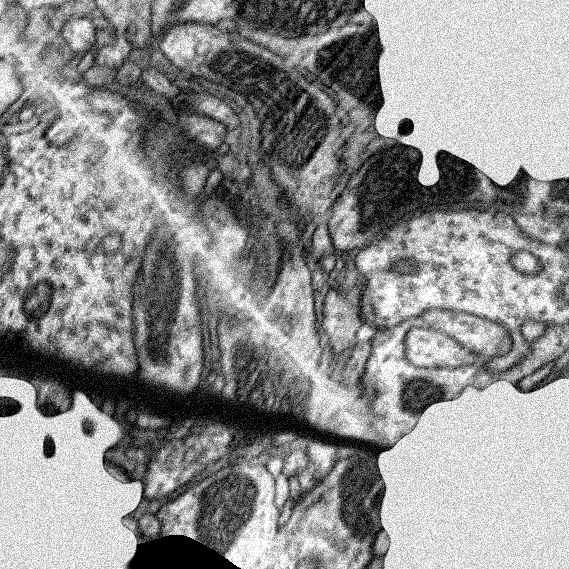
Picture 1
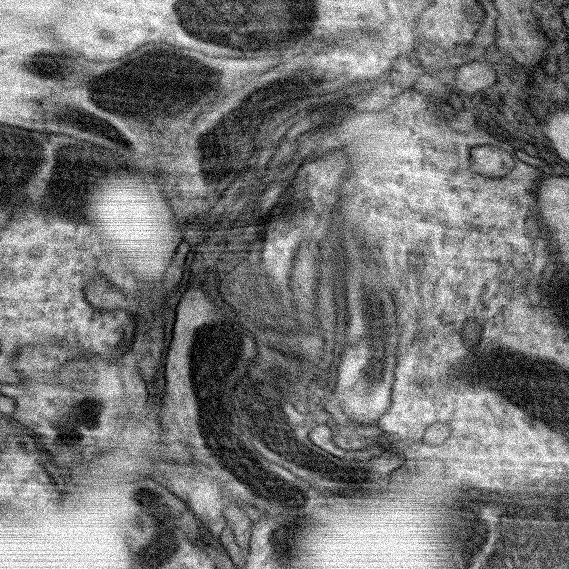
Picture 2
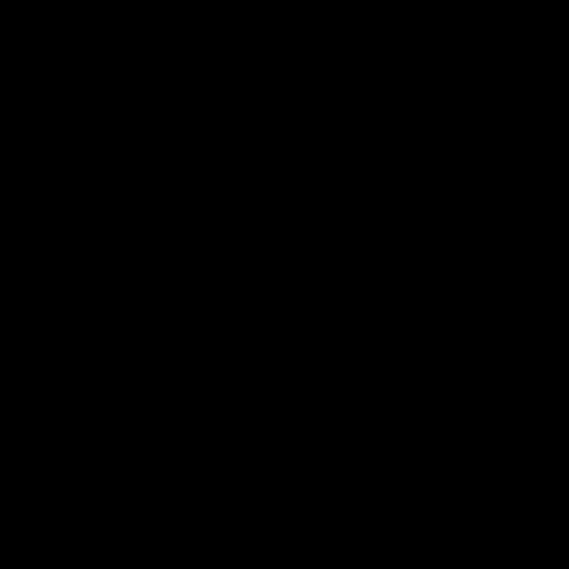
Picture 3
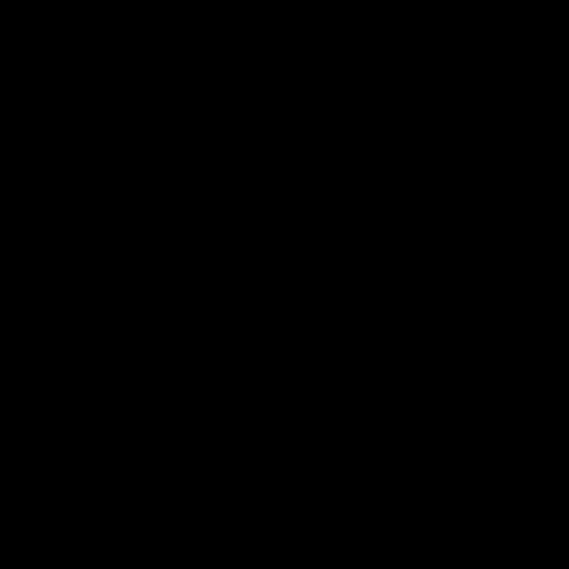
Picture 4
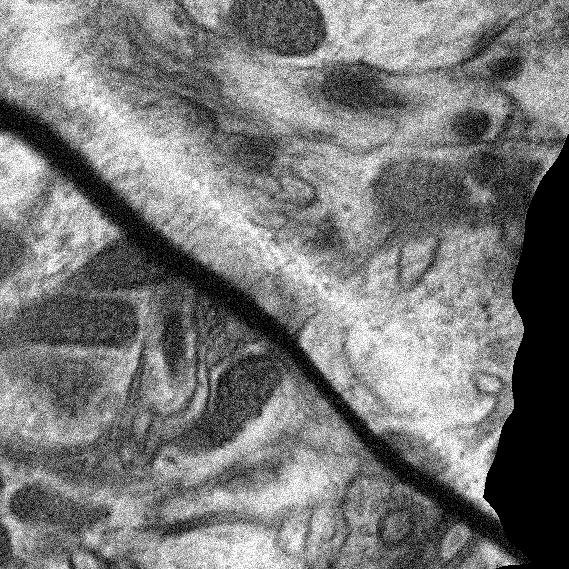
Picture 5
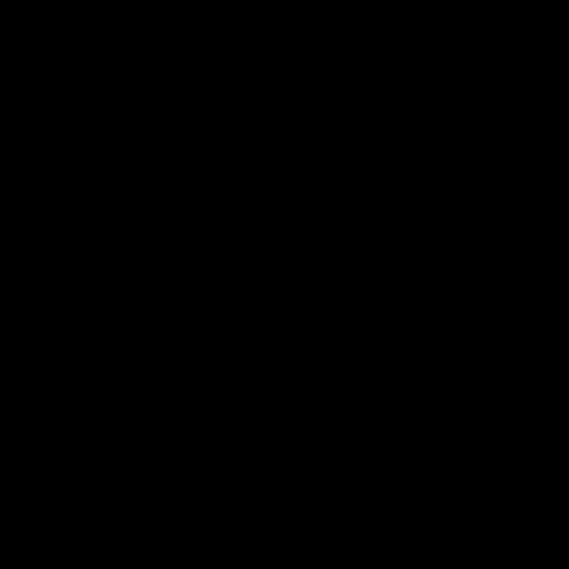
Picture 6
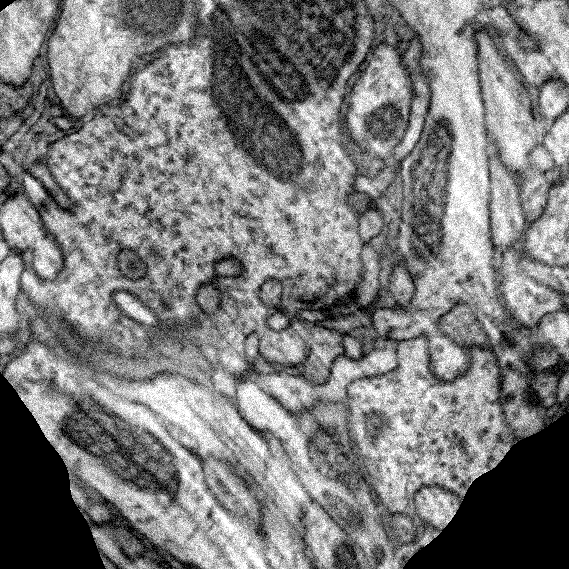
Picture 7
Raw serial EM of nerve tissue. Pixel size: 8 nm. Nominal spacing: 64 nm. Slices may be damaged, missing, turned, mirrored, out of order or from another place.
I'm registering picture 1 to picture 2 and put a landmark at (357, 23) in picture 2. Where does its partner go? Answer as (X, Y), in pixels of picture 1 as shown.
(192, 0)

